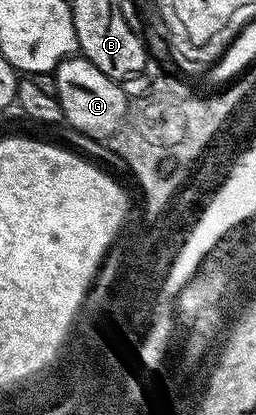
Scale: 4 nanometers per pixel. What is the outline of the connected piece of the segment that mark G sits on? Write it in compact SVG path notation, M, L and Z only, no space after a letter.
M83 54L64 57L54 75L58 82L56 100L61 104L66 124L96 140L107 141L111 138L124 120L124 112L128 108L129 97L124 95L123 87L102 74L102 70L98 70L98 66L94 66L94 62L87 60Z

